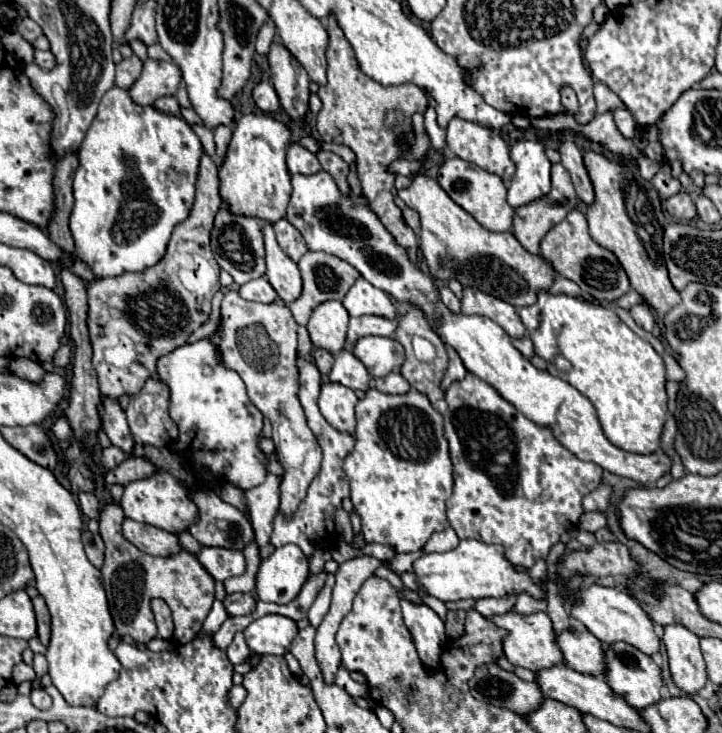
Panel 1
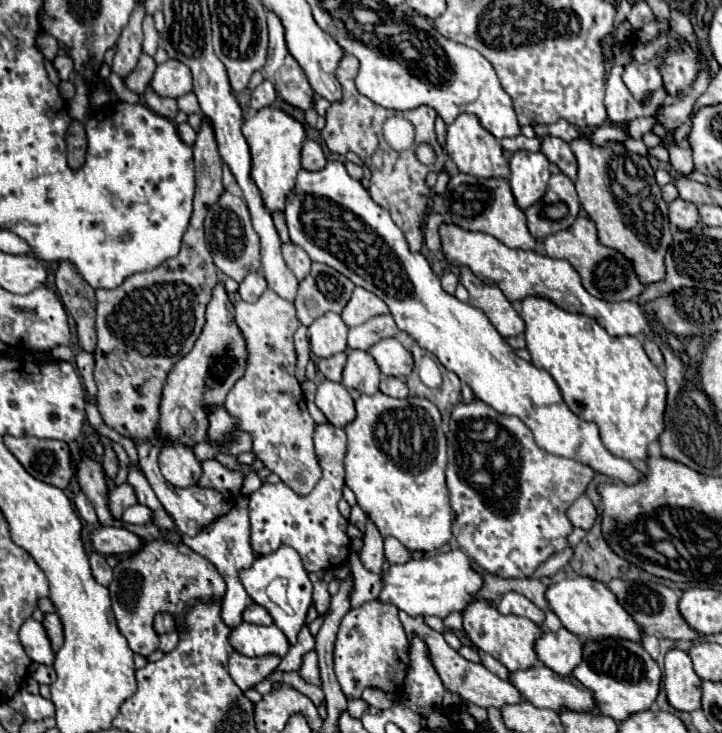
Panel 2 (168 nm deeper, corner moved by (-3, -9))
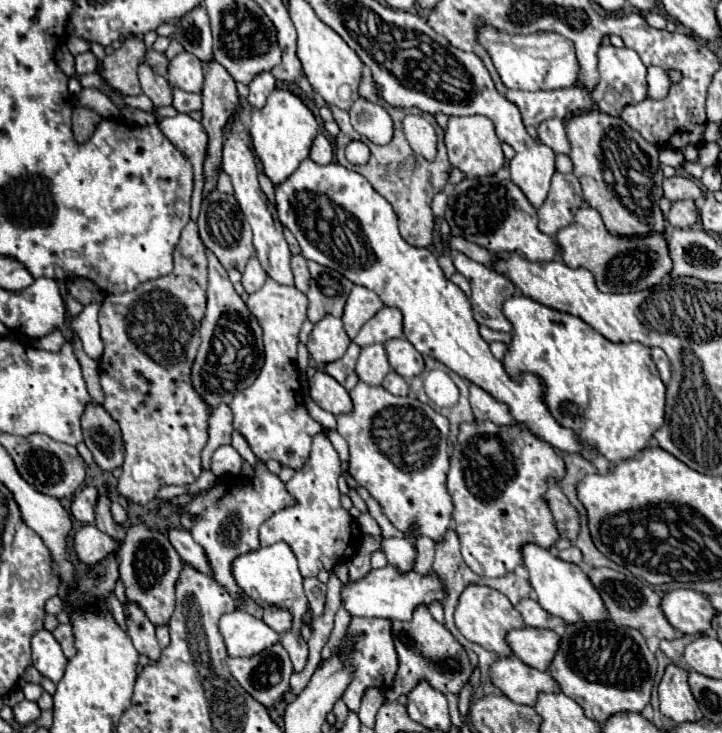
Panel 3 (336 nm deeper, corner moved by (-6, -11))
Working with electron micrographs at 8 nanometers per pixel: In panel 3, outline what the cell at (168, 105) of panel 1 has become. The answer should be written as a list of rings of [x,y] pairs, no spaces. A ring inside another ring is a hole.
[[[145,62],[139,64],[137,72],[139,72],[139,82],[141,82],[141,88],[143,88],[145,96],[149,96],[155,106],[169,106],[171,100],[173,100],[169,82],[163,76],[155,74],[151,70],[151,66],[145,64]]]

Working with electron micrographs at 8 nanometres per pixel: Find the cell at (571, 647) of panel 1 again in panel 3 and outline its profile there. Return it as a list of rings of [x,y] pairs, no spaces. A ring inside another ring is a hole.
[[[515,628],[505,636],[511,652],[527,666],[547,670],[555,648],[559,648],[559,636],[553,630],[543,628]]]

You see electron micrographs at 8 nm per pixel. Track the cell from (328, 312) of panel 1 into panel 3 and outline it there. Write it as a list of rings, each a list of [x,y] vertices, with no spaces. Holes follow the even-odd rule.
[[[325,316],[315,324],[307,348],[317,364],[329,364],[345,354],[349,342],[351,340],[343,330],[343,322],[335,316]]]

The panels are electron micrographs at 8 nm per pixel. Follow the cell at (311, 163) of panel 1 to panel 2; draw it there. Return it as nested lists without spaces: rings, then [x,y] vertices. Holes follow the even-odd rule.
[[[306,140],[302,146],[302,168],[304,170],[322,170],[326,166],[326,156],[324,150],[318,142]]]

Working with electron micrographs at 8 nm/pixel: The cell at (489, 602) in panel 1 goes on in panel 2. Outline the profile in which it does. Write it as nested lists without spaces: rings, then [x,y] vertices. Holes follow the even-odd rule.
[[[506,592],[500,602],[498,602],[498,612],[500,614],[514,614],[514,616],[524,616],[524,618],[530,618],[534,620],[536,624],[542,624],[544,622],[544,612],[534,606],[528,598],[524,598],[522,594],[516,594],[516,592]]]

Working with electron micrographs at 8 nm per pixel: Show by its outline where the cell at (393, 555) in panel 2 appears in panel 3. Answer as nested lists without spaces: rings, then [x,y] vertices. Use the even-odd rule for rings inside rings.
[[[361,512],[361,516],[357,518],[357,522],[363,526],[363,532],[367,532],[367,534],[373,534],[373,536],[377,536],[379,532],[381,532],[381,528],[379,528],[379,524],[369,516],[369,512]]]

